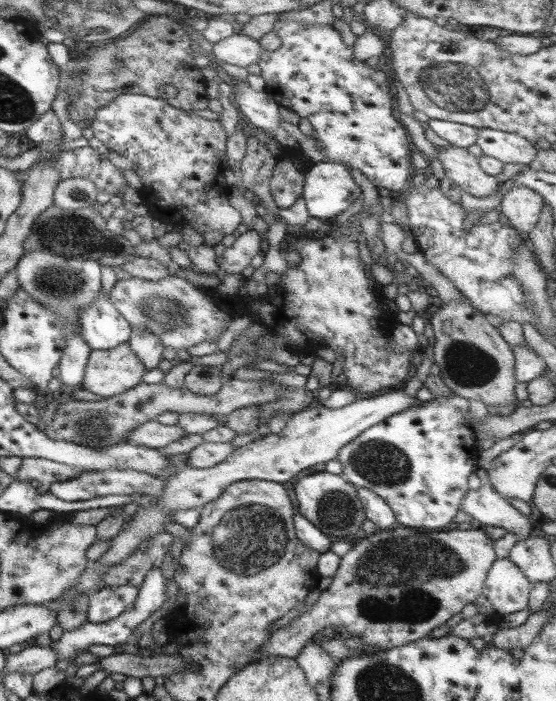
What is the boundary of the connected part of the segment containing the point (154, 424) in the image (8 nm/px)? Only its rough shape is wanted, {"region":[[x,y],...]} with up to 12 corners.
{"region":[[156,420],[131,428],[135,446],[159,450],[185,435]]}

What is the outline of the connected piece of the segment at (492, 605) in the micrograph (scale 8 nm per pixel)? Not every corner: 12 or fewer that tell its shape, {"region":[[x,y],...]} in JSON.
{"region":[[495,559],[476,614],[501,622],[528,606],[530,584],[509,559]]}

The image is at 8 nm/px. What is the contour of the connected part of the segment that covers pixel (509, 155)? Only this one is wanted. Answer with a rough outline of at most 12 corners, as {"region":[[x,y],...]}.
{"region":[[477,128],[482,155],[529,165],[538,151],[518,134]]}

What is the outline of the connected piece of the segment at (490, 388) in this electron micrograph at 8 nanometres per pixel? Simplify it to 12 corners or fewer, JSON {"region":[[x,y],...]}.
{"region":[[433,303],[432,360],[455,395],[520,403],[511,347],[470,304]]}

